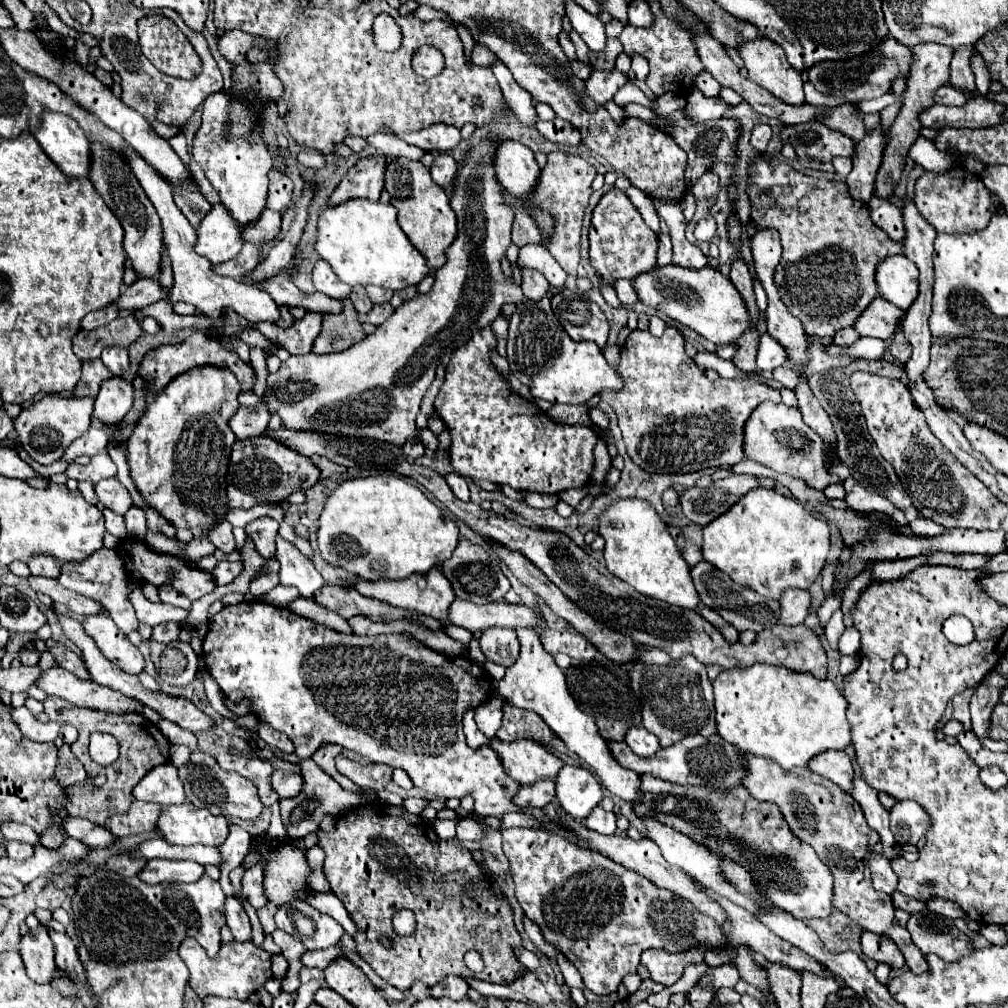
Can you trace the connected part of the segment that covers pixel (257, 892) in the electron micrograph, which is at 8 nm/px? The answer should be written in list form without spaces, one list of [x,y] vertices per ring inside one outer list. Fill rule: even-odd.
[[[260,859],[254,867],[250,867],[242,877],[242,895],[254,909],[262,909],[268,903],[264,899],[264,887],[262,887],[262,865],[264,859]]]

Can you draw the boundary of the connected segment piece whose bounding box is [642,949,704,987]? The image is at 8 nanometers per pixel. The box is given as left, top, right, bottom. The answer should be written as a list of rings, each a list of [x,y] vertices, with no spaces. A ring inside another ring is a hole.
[[[648,949],[642,953],[642,965],[650,971],[650,979],[670,987],[682,977],[682,971],[694,961],[704,961],[704,949],[692,949],[680,955],[668,955],[664,951]]]

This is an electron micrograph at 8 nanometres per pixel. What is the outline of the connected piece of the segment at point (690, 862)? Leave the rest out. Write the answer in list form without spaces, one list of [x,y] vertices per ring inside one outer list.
[[[644,817],[642,821],[644,821],[646,829],[648,829],[648,837],[660,847],[662,857],[664,857],[670,865],[674,865],[674,867],[678,867],[678,869],[684,869],[692,879],[696,879],[698,883],[702,883],[702,885],[714,889],[716,893],[720,893],[720,895],[724,895],[724,897],[728,897],[730,901],[734,901],[736,905],[744,907],[744,909],[750,911],[752,915],[758,913],[758,905],[756,905],[752,899],[748,899],[746,895],[738,893],[738,891],[720,875],[720,861],[718,861],[718,857],[714,857],[712,853],[708,853],[708,849],[704,849],[704,845],[696,845],[696,843],[694,843],[690,837],[686,837],[684,833],[680,833],[680,831],[668,827],[668,825],[662,825],[660,821],[656,821],[656,819],[652,819],[652,817]]]

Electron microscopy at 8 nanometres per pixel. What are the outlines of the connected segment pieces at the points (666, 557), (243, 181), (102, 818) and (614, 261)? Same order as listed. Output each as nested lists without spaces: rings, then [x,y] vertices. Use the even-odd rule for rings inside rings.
[[[632,497],[612,501],[598,517],[598,533],[606,541],[604,559],[608,571],[630,583],[636,591],[686,609],[694,609],[700,603],[690,579],[688,563],[670,537],[668,525],[646,499]]]
[[[228,31],[218,39],[220,53],[232,65],[232,91],[208,95],[202,107],[202,125],[192,141],[194,159],[200,163],[208,181],[220,195],[222,205],[240,225],[256,221],[266,203],[266,175],[272,169],[272,157],[268,151],[268,143],[260,131],[258,115],[266,103],[278,103],[282,93],[282,83],[274,75],[270,63],[252,65],[244,59],[246,51],[254,45],[256,37],[240,31]]]
[[[48,697],[44,701],[44,711],[50,717],[50,721],[56,723],[70,723],[78,729],[78,739],[76,743],[72,743],[72,753],[80,759],[80,763],[84,765],[88,779],[80,781],[72,787],[68,787],[68,805],[66,811],[72,817],[84,817],[96,825],[104,825],[112,815],[116,813],[126,813],[130,807],[130,795],[132,795],[132,787],[156,765],[162,765],[170,759],[170,741],[160,733],[160,729],[150,723],[146,717],[142,717],[140,713],[100,713],[94,709],[82,709],[82,707],[74,707],[72,703],[60,699],[60,697]],[[92,731],[100,731],[100,733],[110,733],[118,739],[120,743],[120,757],[118,761],[114,761],[112,765],[98,765],[90,759],[88,755],[88,737]],[[96,775],[104,775],[106,783],[102,787],[94,785]]]
[[[610,189],[592,213],[590,225],[590,265],[602,277],[604,283],[614,285],[618,279],[634,279],[640,273],[648,273],[656,267],[658,237],[644,223],[640,211],[632,205],[622,189]]]

